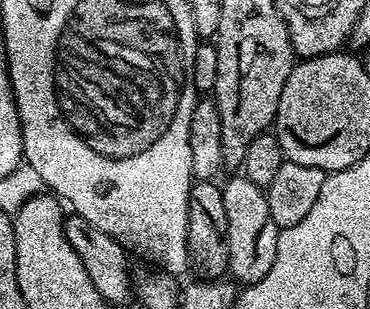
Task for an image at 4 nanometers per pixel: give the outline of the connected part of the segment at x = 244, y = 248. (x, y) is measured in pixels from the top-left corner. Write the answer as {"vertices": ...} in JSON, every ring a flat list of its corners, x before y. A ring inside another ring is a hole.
{"vertices":[[242,173,233,175,236,176,222,187,222,205,226,205,228,271,237,284,247,285,262,281,262,277,270,273,270,265,274,265,274,253,278,253,281,228,276,227,274,217,270,217,265,188,254,185,254,181]]}

